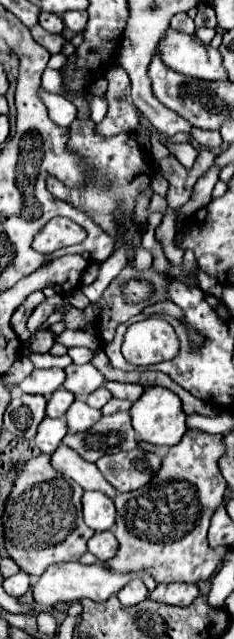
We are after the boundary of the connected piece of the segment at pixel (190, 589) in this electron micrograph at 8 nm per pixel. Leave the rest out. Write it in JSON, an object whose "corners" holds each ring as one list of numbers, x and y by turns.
{"corners":[[166,583,166,585,158,585,150,597,154,601,166,603,166,605,180,605,180,607,188,607,196,597,198,597,200,589,196,583]]}

